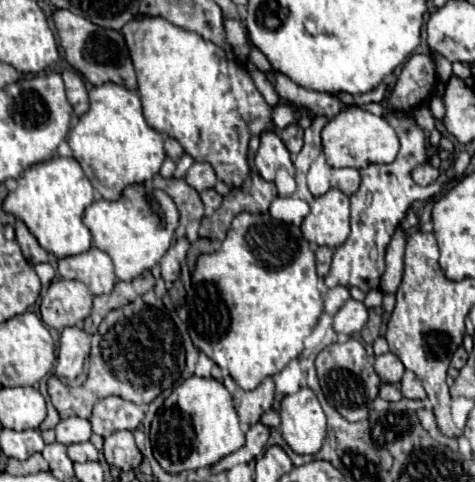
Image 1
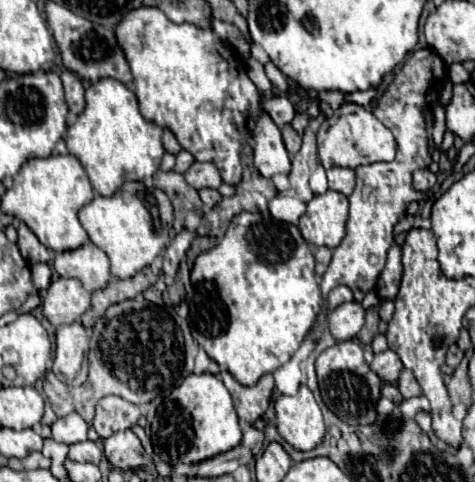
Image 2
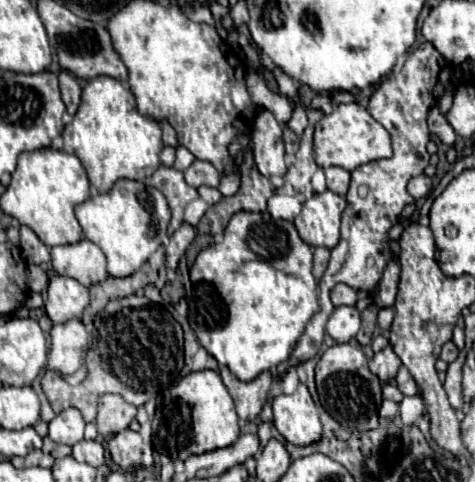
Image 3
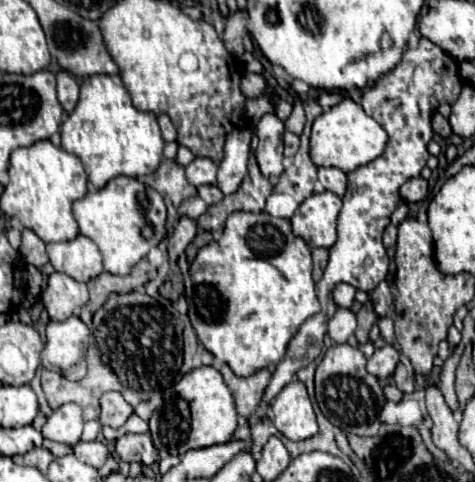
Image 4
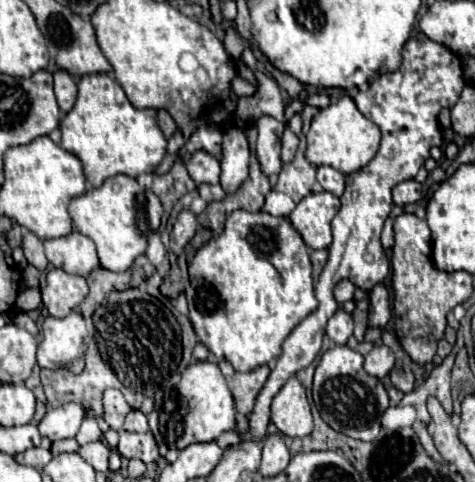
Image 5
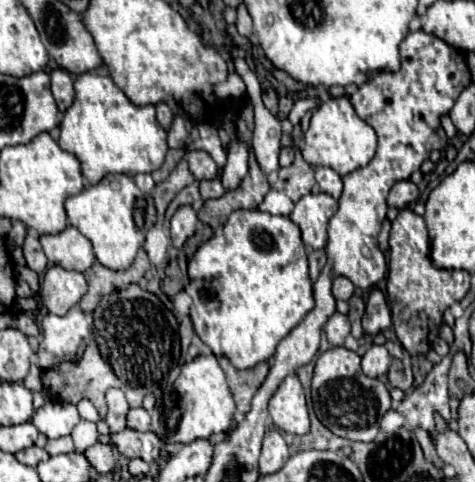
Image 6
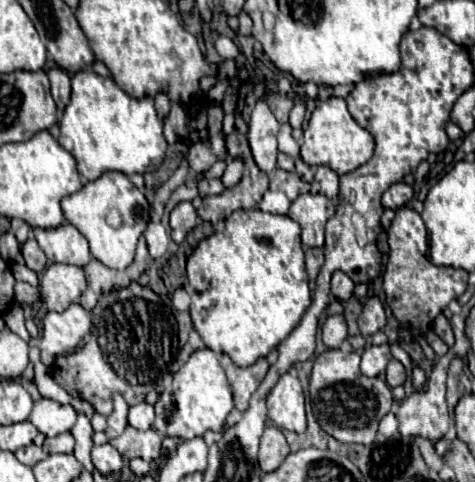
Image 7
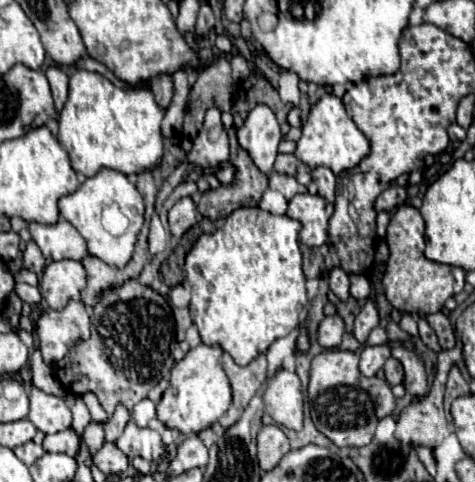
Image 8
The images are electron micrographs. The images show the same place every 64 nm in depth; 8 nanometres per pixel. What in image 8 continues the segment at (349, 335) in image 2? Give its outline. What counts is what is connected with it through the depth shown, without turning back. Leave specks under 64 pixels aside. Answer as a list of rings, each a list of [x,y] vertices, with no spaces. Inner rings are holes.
[[[338,314],[328,316],[318,326],[318,344],[322,348],[336,348],[342,342],[342,334],[344,334],[342,318]]]

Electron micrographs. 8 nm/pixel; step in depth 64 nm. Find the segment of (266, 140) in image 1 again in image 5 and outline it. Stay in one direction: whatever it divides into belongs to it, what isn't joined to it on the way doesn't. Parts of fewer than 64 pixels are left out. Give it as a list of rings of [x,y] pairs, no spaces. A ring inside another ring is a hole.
[[[260,116],[256,120],[258,140],[256,140],[256,156],[264,174],[278,174],[282,168],[280,160],[280,136],[284,132],[284,124],[272,116]]]

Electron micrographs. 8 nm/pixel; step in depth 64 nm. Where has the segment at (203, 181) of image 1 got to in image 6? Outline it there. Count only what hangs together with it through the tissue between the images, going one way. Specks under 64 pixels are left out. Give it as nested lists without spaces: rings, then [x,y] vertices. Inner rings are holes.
[[[190,150],[186,152],[186,160],[190,164],[190,172],[194,174],[196,180],[214,180],[218,174],[216,170],[216,162],[212,160],[212,156],[204,150]]]

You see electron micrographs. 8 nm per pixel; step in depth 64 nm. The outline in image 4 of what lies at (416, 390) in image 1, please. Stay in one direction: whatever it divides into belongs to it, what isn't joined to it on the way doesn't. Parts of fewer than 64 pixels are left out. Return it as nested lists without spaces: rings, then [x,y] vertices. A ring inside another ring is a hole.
[[[400,362],[400,364],[396,366],[392,378],[394,378],[394,384],[396,384],[402,392],[406,392],[406,394],[414,392],[414,374],[412,374],[412,370],[410,370],[406,364]]]

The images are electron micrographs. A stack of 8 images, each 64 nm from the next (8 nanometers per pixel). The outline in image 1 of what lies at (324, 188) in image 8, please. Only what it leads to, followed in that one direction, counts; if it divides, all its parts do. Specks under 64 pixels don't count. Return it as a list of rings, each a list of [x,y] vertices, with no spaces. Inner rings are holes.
[[[332,168],[330,188],[338,188],[346,196],[352,196],[358,186],[360,186],[360,174],[356,168]]]

